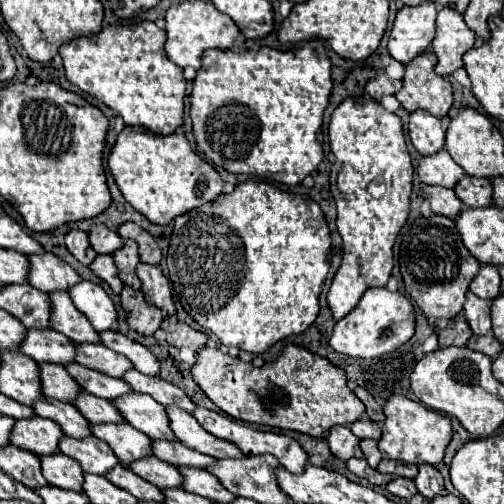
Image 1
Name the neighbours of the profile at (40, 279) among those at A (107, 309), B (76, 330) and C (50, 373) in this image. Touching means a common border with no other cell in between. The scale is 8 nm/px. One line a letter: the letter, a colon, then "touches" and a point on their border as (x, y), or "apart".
A: touches (74, 284)
B: touches (57, 289)
C: apart

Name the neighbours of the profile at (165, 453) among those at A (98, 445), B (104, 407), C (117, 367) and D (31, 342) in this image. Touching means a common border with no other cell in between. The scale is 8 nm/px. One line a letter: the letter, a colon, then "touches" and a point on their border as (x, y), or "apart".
A: apart
B: apart
C: apart
D: apart

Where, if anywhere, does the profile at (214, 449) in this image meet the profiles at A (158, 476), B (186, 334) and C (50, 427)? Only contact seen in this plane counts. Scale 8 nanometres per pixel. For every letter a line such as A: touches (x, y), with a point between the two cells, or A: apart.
A: apart
B: apart
C: apart

